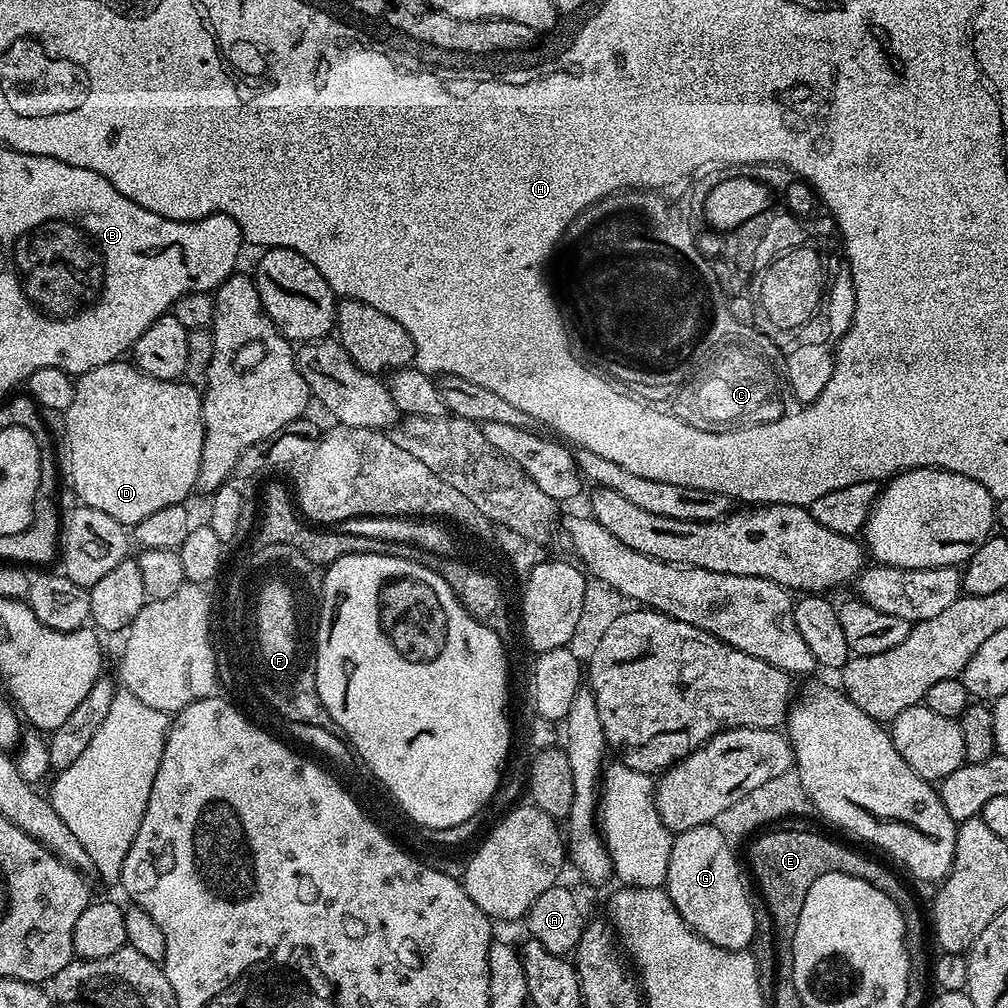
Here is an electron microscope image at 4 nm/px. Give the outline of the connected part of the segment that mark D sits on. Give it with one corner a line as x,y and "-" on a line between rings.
117,362
98,366
94,370
84,373
76,380
76,389
74,390
74,402
70,402
67,412
63,413
64,420
64,448
62,444
62,476
68,479
70,487
76,491
76,496
81,505
85,508
102,510
102,514
110,514
118,523
125,526
134,526
142,522
142,518
162,510
165,506
174,506
183,504
189,498
188,495
194,492
196,488
196,479
198,478
198,466
202,462
202,446
204,445
204,406
202,396
199,391
192,388
191,385
180,380
163,380
154,378
150,374
141,372
135,363

